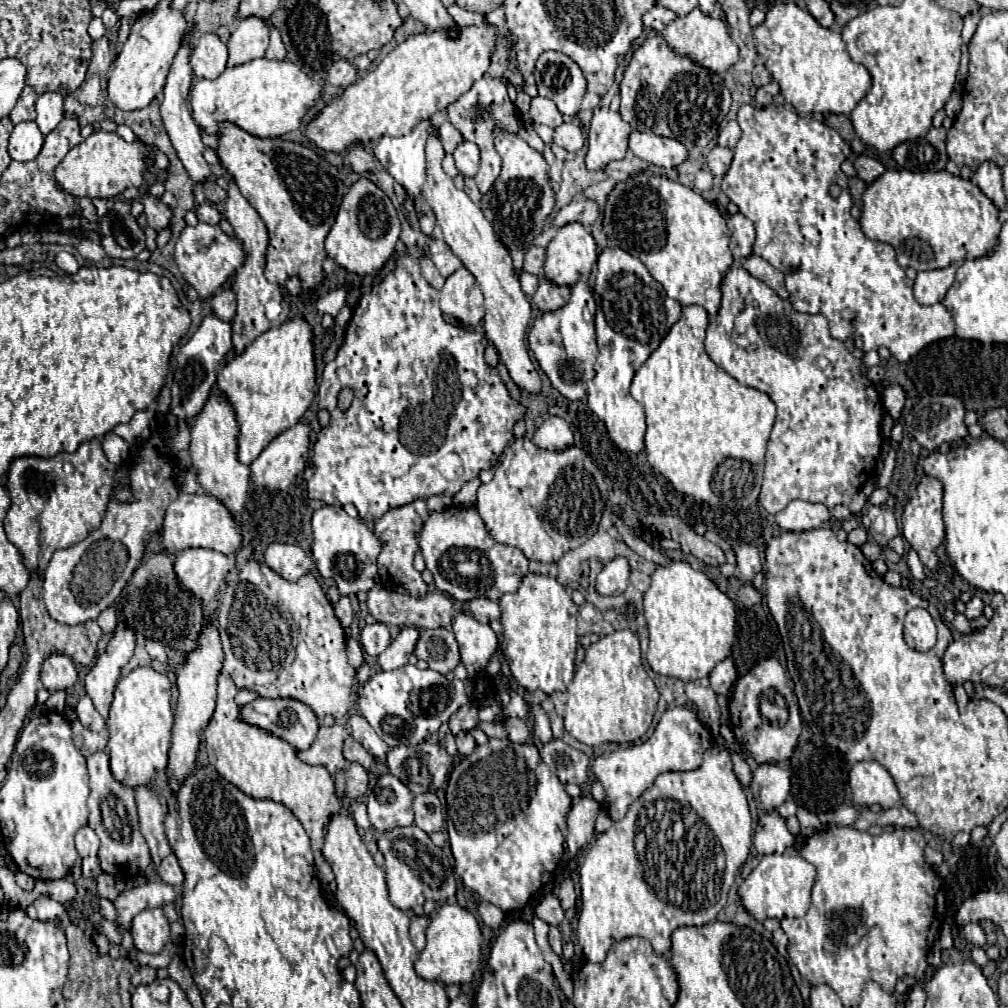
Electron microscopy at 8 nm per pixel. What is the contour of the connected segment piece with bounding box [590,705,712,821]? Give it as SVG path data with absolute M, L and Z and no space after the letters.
M670 705L664 715L660 717L660 723L654 731L654 735L644 741L642 745L618 749L610 755L600 755L592 759L590 769L594 777L604 785L606 799L604 807L608 809L608 815L612 821L620 821L630 803L636 801L644 791L648 791L654 785L654 779L664 771L694 771L702 765L704 751L712 747L712 735L710 731L698 721L696 713L690 707L678 707Z

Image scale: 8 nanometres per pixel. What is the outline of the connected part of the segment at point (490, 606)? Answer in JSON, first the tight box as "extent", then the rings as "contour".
{"extent":[470,597,500,623],"contour":[[[486,597],[472,599],[470,611],[472,611],[472,617],[480,623],[490,623],[494,619],[500,619],[500,605],[492,599],[486,599]]]}

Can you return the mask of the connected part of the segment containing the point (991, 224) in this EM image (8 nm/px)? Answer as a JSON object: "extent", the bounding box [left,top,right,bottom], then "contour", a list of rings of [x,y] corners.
{"extent":[860,171,1002,271],"contour":[[[886,171],[864,193],[864,209],[860,217],[862,231],[868,239],[890,243],[896,249],[898,265],[902,269],[912,267],[916,271],[944,269],[948,265],[960,265],[966,259],[978,259],[998,245],[1002,223],[998,221],[998,207],[968,179],[952,175],[948,171]]]}

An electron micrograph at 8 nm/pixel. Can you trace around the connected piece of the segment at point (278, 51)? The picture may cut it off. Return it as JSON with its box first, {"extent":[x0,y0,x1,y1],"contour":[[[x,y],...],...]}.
{"extent":[266,27,286,59],"contour":[[[272,27],[270,31],[270,47],[266,51],[266,59],[284,59],[286,57],[286,49],[284,49],[284,43],[280,39],[280,33]]]}

